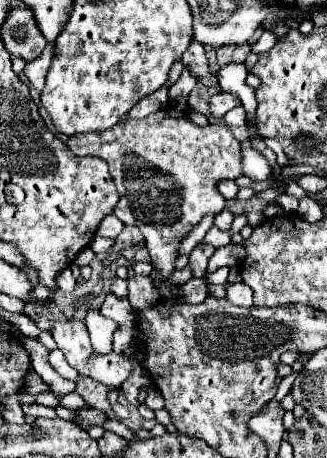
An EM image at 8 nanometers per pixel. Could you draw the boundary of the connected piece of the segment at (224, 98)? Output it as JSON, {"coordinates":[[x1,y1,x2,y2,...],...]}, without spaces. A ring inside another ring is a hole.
{"coordinates":[[220,91,220,93,216,93,216,95,210,97,210,115,216,117,216,119,220,119,220,117,224,117,230,109,234,109,236,105,240,105,240,99,238,99,236,95]]}

